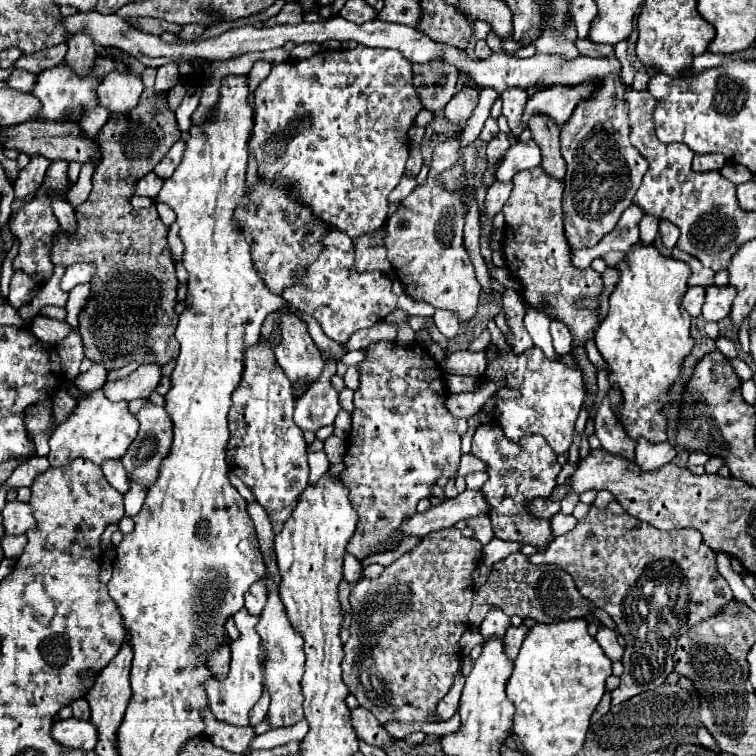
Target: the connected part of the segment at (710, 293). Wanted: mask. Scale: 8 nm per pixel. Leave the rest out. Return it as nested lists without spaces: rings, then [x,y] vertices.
[[[730,285],[706,287],[706,303],[702,307],[704,321],[720,321],[730,315],[730,307],[734,301],[734,289]]]

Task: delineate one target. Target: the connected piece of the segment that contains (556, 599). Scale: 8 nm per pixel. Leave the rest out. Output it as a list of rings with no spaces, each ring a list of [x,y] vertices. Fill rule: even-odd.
[[[512,553],[504,561],[496,563],[484,585],[474,587],[474,603],[470,609],[472,627],[480,627],[482,619],[492,607],[502,609],[508,617],[518,615],[522,619],[532,617],[536,623],[558,623],[562,619],[576,619],[586,615],[586,607],[592,611],[594,605],[580,595],[570,575],[554,565],[532,565],[524,561],[526,555]]]

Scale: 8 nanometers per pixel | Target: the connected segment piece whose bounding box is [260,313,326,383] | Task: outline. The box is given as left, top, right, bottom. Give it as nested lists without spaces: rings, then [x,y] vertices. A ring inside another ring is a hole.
[[[276,313],[276,315],[268,315],[266,321],[262,323],[262,331],[260,337],[274,343],[274,355],[278,365],[282,367],[284,375],[294,383],[296,379],[308,379],[310,383],[314,383],[314,379],[318,379],[318,375],[322,373],[322,367],[326,365],[320,357],[318,347],[314,345],[314,341],[308,335],[306,323],[302,323],[302,319],[298,319],[298,315],[294,313]],[[274,331],[280,333],[280,341],[274,339]]]

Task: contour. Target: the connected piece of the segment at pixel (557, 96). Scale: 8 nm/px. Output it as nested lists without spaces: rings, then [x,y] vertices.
[[[586,81],[586,83],[580,83],[578,89],[574,87],[548,87],[548,89],[542,89],[542,91],[536,91],[528,105],[526,105],[526,115],[522,117],[524,123],[530,121],[530,115],[534,113],[544,113],[548,117],[552,117],[558,125],[564,125],[574,109],[578,107],[578,103],[586,101],[592,97],[592,93],[598,89],[598,81]]]

